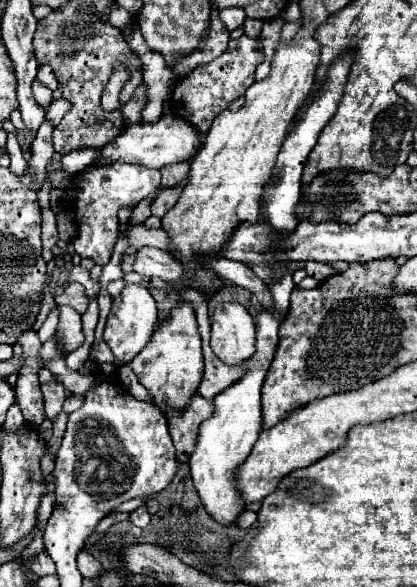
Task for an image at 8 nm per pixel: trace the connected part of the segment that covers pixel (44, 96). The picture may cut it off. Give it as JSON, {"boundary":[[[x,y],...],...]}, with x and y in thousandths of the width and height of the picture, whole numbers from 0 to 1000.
{"boundary":[[[94,138],[79,141],[79,162],[84,162],[84,172],[98,179],[98,182],[118,182],[122,175],[122,152],[113,152],[108,145],[98,145]]]}

